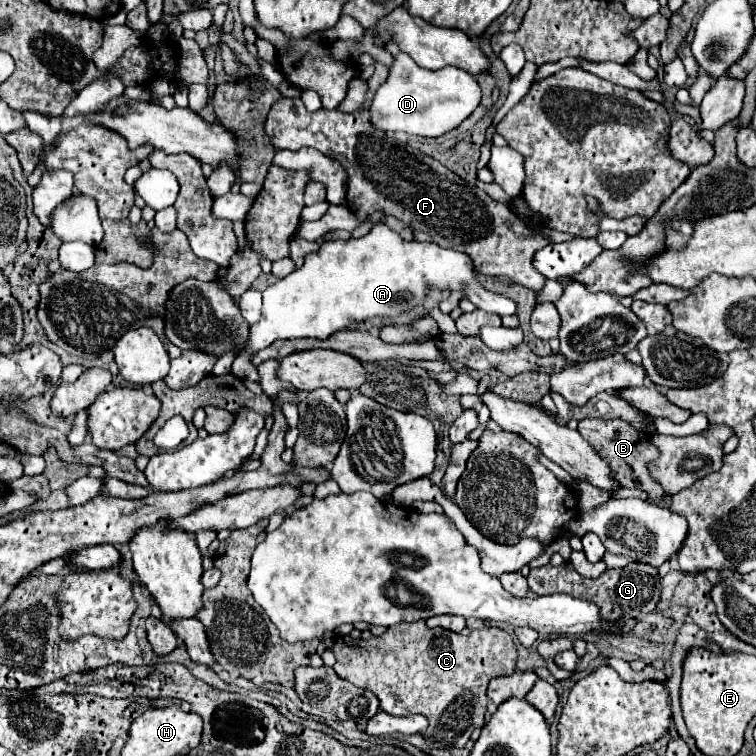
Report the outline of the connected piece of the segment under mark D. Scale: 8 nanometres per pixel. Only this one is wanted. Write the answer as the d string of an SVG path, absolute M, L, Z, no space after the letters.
M398 53L390 67L388 79L378 87L370 107L370 121L382 131L404 131L420 137L440 137L456 129L480 103L480 87L476 79L456 67L426 71L418 67L410 55Z

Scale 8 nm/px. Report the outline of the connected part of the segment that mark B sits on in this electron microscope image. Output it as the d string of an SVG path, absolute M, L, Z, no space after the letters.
M582 419L578 423L578 431L580 435L598 451L598 455L610 465L614 479L622 485L622 487L630 487L630 489L642 489L648 493L650 501L658 501L658 499L666 499L666 493L662 491L662 487L652 481L652 477L648 475L648 467L646 463L658 457L658 449L654 445L650 445L648 435L646 433L638 433L632 425L628 425L626 421L618 419L610 419L610 421L598 421L598 419Z

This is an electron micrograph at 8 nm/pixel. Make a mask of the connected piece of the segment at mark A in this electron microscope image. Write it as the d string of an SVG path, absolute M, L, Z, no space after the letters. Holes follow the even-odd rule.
M376 225L362 239L322 243L316 253L306 257L300 269L276 281L262 293L262 317L250 327L248 351L232 363L231 371L244 381L260 382L257 368L250 363L252 351L264 349L278 339L326 339L352 323L360 323L376 315L396 317L402 311L418 305L432 289L466 291L468 299L478 309L496 313L500 317L516 313L516 303L512 299L496 295L480 285L478 273L474 271L468 255L442 249L434 243L404 241L386 225ZM278 319L284 319L284 329L278 329Z

